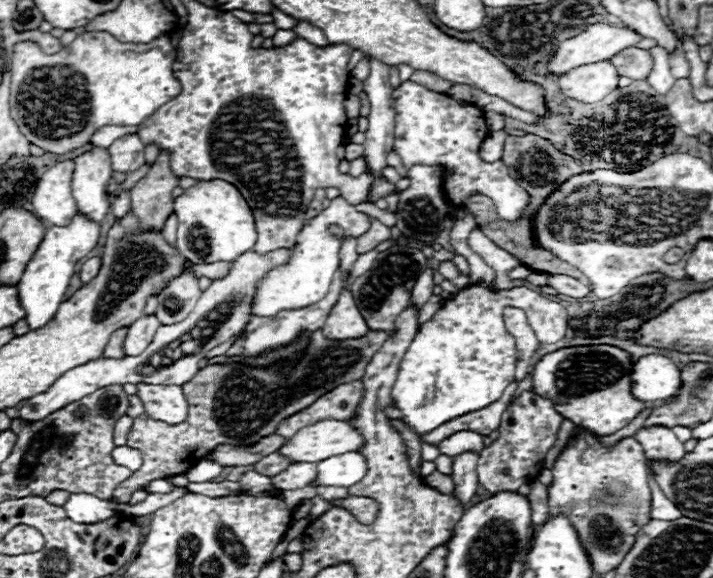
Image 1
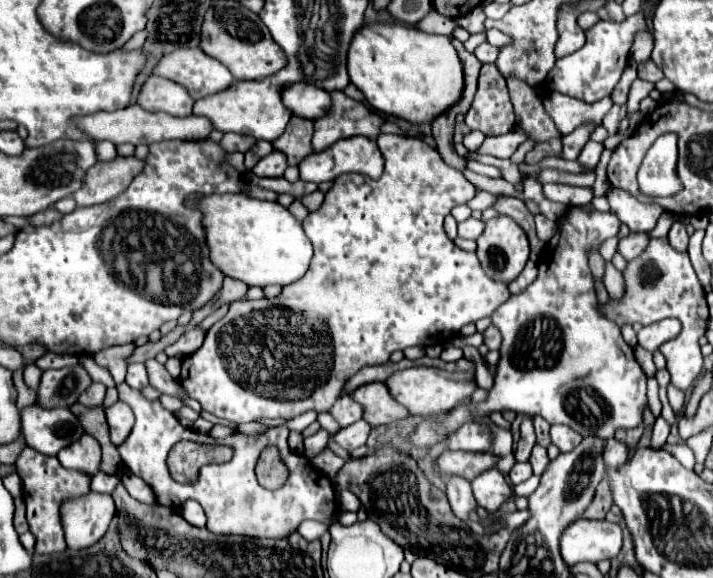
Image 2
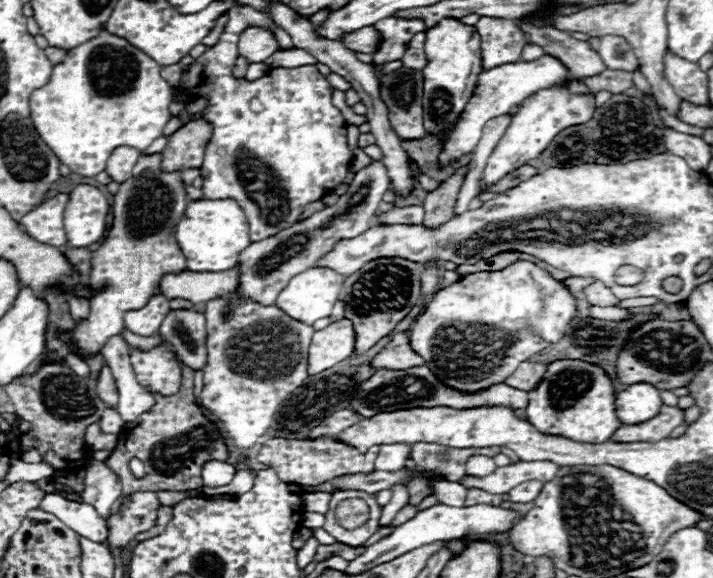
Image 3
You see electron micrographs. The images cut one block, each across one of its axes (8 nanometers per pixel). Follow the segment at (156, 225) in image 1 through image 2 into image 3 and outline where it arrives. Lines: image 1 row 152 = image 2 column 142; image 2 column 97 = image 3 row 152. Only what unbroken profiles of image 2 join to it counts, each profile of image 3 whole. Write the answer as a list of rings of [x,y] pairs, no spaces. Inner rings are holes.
[[[192,120],[184,124],[164,148],[164,168],[186,170],[200,168],[208,140],[212,138],[212,124],[206,120]]]

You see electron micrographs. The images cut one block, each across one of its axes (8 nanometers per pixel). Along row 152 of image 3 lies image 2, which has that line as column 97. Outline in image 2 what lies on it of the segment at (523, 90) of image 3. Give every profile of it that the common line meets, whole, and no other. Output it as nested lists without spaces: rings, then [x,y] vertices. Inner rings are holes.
[[[82,434],[78,440],[74,440],[74,444],[62,448],[62,452],[58,452],[58,460],[72,470],[82,470],[90,476],[94,476],[98,472],[100,466],[100,444],[94,436],[90,434]]]

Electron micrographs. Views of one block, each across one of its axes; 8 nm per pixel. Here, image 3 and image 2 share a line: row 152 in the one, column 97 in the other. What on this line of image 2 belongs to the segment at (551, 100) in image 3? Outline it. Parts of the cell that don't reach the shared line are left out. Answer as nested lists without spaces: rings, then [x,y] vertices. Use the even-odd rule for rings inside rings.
[[[90,490],[84,496],[66,498],[62,502],[62,526],[68,548],[78,550],[98,542],[106,534],[114,514],[116,508],[110,494]]]

